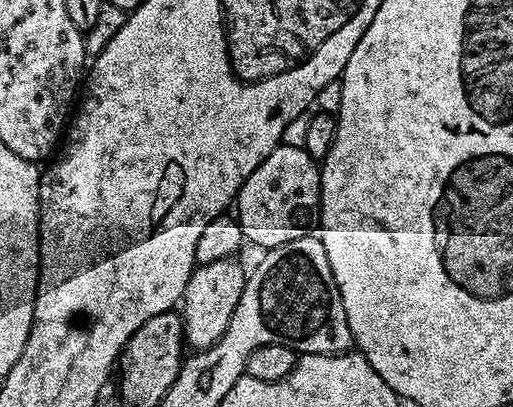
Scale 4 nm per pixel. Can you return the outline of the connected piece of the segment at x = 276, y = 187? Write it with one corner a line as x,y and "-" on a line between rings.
279,145
238,190
236,218
242,226
242,238
261,249
279,247
311,234
321,214
322,173
305,147

